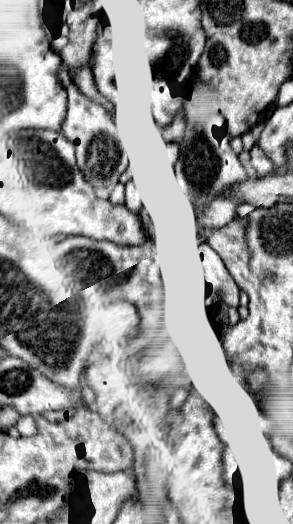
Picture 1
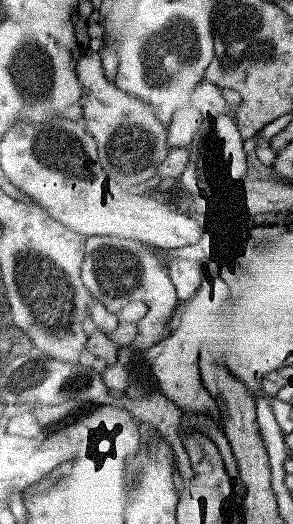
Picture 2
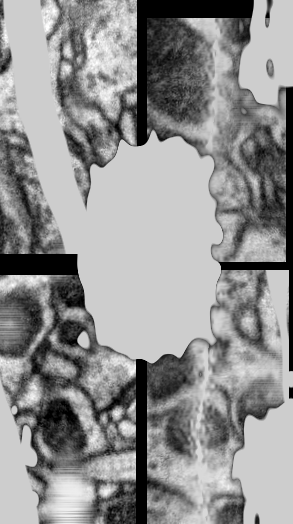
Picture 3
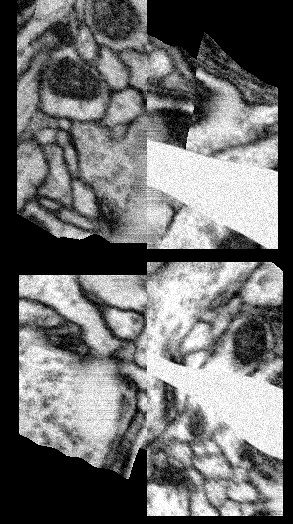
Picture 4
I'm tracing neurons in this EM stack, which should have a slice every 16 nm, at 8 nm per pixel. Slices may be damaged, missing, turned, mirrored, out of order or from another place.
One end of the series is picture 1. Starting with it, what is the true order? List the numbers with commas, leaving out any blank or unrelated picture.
1, 3, 4, 2

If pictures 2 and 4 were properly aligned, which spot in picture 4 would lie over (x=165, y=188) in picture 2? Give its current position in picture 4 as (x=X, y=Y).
(x=72, y=28)

